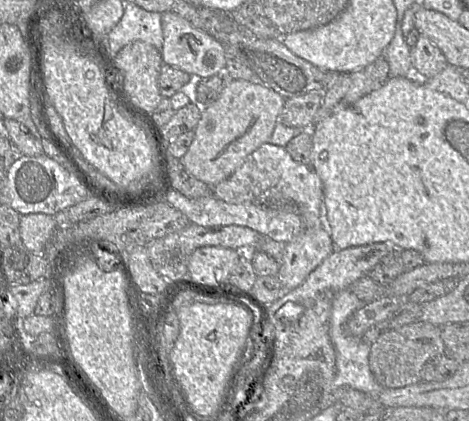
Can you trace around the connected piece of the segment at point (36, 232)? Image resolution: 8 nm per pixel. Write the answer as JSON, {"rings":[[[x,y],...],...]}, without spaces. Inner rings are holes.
{"rings":[[[44,213],[21,215],[20,236],[22,243],[35,255],[43,255],[56,228],[57,222],[52,215]]]}

